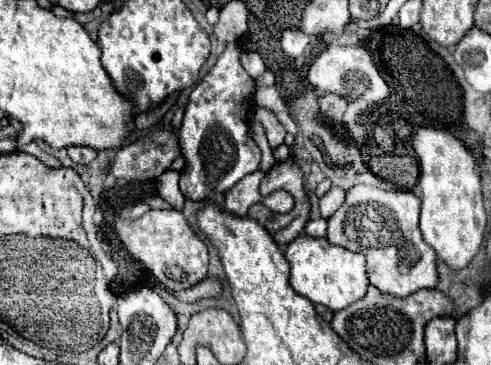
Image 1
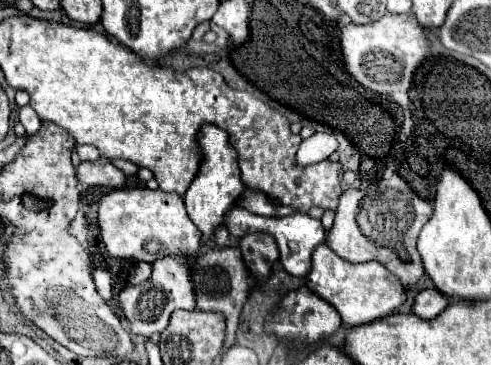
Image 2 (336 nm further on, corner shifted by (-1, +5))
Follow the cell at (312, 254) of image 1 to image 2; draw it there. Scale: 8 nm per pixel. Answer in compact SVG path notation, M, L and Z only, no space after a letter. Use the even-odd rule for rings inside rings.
M325 243L317 245L311 255L311 269L309 275L305 275L305 285L321 299L331 303L347 325L371 323L379 317L389 315L405 301L405 289L401 289L397 277L393 277L381 263L349 263L339 255L333 255L333 251L329 251Z

